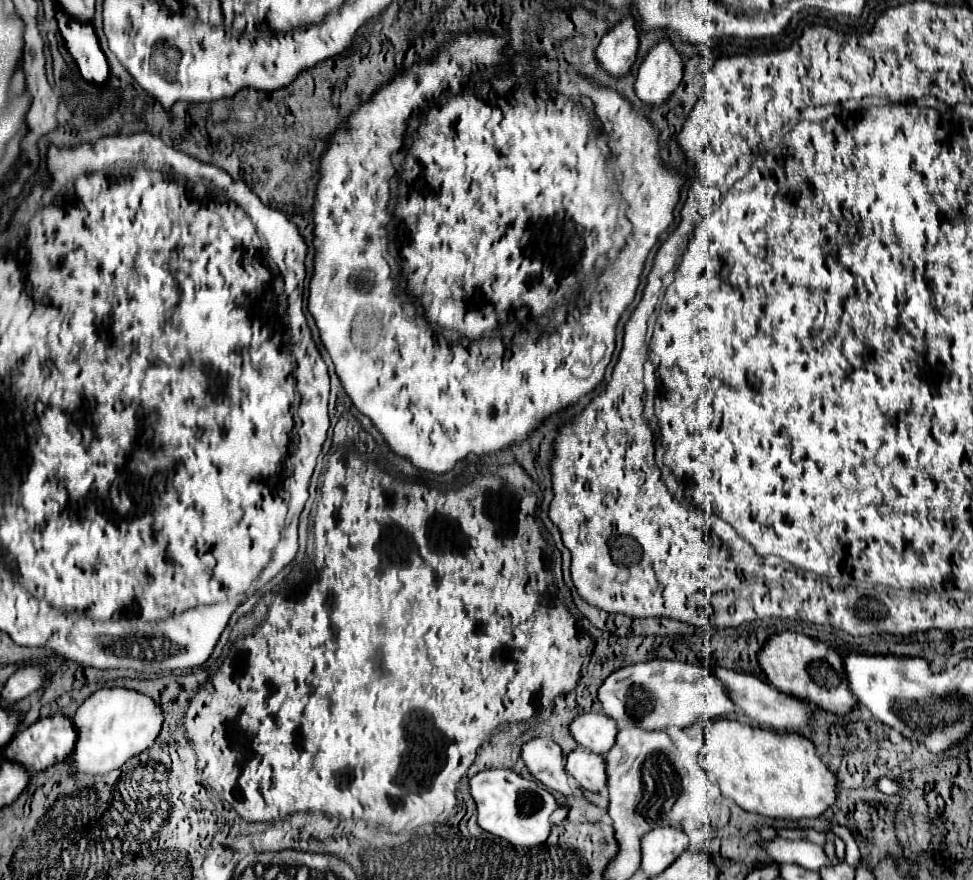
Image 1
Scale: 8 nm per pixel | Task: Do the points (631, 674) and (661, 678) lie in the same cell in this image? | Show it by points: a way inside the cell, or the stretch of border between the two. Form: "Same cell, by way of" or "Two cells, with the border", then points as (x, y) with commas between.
Same cell, by way of (644, 678)

